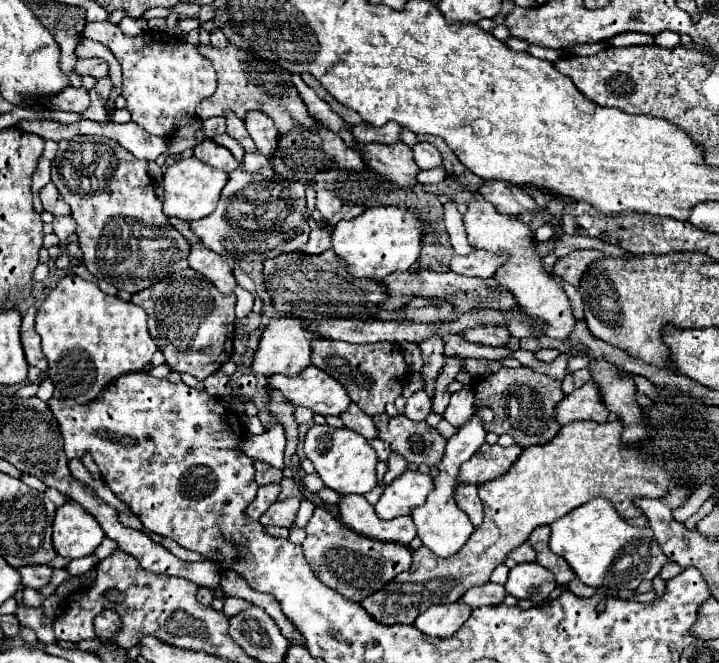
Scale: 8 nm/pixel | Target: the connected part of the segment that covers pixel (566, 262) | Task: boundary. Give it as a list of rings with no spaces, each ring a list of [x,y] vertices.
[[[577,250],[577,252],[571,252],[569,256],[557,258],[557,262],[553,266],[553,276],[567,280],[571,286],[579,286],[579,280],[583,276],[585,268],[593,260],[599,260],[601,256],[605,256],[605,254],[599,252],[599,250]]]

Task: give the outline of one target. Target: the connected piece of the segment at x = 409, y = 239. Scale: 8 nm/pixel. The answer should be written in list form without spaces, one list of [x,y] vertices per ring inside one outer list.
[[[375,206],[353,220],[341,220],[333,228],[333,250],[341,256],[349,272],[357,278],[383,278],[393,272],[405,272],[421,256],[427,218],[407,206]]]

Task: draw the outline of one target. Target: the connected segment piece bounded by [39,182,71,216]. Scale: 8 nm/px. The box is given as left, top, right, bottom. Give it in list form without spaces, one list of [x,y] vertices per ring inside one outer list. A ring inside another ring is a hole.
[[[49,182],[49,184],[45,184],[41,188],[39,198],[43,202],[43,208],[47,212],[51,212],[53,216],[67,216],[67,214],[71,214],[71,208],[61,200],[61,194],[57,192],[57,188],[55,188],[53,182]]]

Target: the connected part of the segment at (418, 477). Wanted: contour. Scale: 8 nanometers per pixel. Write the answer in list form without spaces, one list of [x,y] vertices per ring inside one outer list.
[[[405,470],[391,484],[383,488],[379,502],[375,504],[375,512],[381,520],[393,520],[397,516],[405,516],[411,508],[425,504],[429,492],[433,490],[433,478],[423,472]]]

